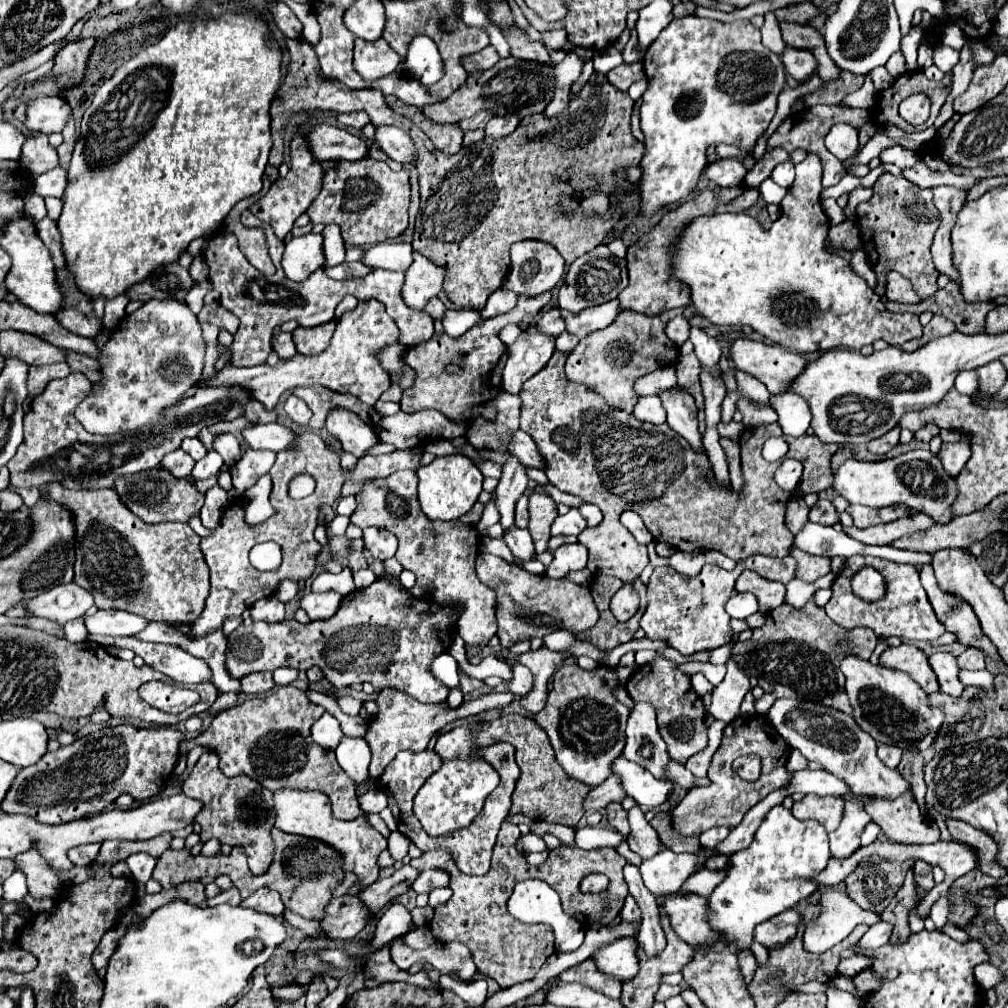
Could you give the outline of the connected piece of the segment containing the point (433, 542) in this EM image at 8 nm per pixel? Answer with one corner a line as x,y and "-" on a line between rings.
393,473
383,479
373,479
357,495
357,509
351,515
351,523
361,529
387,529
397,537
397,561
403,565
403,569
409,569
417,575
417,585
411,589
415,597
423,597
423,589
429,587
433,591
433,599
439,605
461,603
465,607
457,621
457,633
465,641
467,659
479,655
481,649
497,633
497,597
493,595
493,589
487,589
487,585
481,583
475,573
475,559
479,555
481,539
479,533
475,539
475,531
471,525
465,525
461,521
435,523
429,517
425,517
417,501
417,475
409,473

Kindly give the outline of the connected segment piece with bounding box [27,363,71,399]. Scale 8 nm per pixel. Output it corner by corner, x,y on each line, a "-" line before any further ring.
57,363
57,365
41,365
41,367
31,367
29,369
29,379
27,379
27,385
29,385
29,397
37,397
43,393
45,385
53,379
61,379
61,377
67,377
71,373
69,365
67,363

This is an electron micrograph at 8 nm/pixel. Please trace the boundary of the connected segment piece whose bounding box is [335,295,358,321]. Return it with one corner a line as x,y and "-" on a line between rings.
352,295
344,297
341,303
336,307
335,320
338,321
345,312
354,309
357,304
358,299
356,297
353,297

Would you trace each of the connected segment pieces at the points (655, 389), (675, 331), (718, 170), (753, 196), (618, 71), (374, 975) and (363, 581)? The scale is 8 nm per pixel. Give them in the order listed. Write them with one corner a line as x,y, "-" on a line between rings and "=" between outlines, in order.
661,367
635,383
635,391
639,395
661,395
677,385
675,367
=
681,315
681,317
675,317
675,319
671,319
669,323
667,323
667,329
665,329
665,333
667,333
667,337
671,339
671,341
675,341
679,347
689,339
689,321
=
723,159
707,167
707,177
719,187
743,187
745,165
737,159
=
745,189
745,193
743,193
741,197
737,197
737,199
733,199
731,203
733,203
735,207
749,209
749,207
753,207
757,201
759,201
759,191
757,191
757,189
=
641,61
631,63
631,65
625,65
625,63
623,63
623,65
615,67
613,71
609,71
607,77
609,77
609,83
611,83
611,85
615,85
615,87
621,89
621,91
627,91
627,89
631,87
631,83
635,83
635,81
639,81
639,79
645,77
643,63
641,63
=
387,947
381,949
381,951
369,953
367,971
365,971
363,977
373,979
373,981
381,981
381,983
385,983
385,981
405,981
405,983
413,983
413,985
419,985
419,987
435,987
435,989
439,989
437,983
429,981
427,973
423,973
423,971
411,975
411,973
403,973
403,971
395,969
=
362,569
353,573
353,580
357,589
368,587
376,579
377,576
370,569

